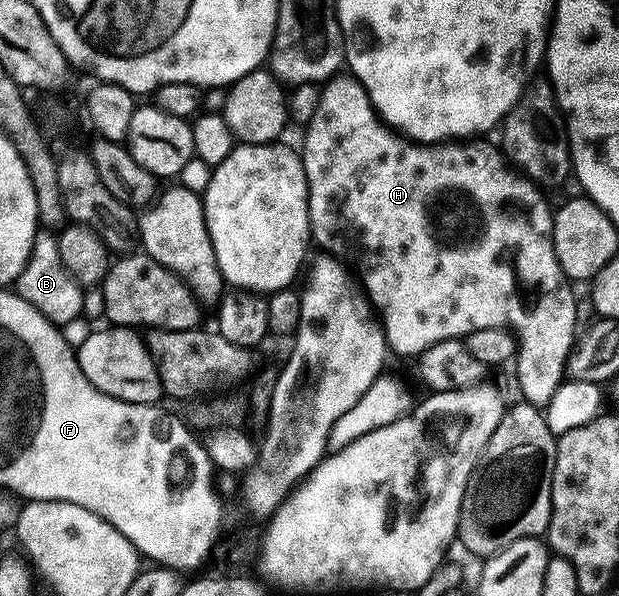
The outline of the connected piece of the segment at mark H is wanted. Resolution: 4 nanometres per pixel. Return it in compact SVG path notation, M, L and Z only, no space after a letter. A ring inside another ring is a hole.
M348 74L337 75L323 85L318 110L314 110L312 119L307 121L306 128L308 133L304 136L302 159L304 172L308 175L308 223L311 239L315 243L317 240L324 247L322 249L327 255L335 257L336 260L352 268L356 267L355 275L358 280L360 275L359 283L371 307L378 313L387 347L392 352L394 350L404 356L416 358L427 348L443 340L466 338L475 328L511 330L518 337L518 344L524 347L524 356L528 356L524 364L532 364L536 356L552 356L552 352L564 352L564 348L573 351L574 337L577 335L576 308L568 304L572 300L571 294L560 292L560 287L566 284L566 277L558 266L558 258L552 249L553 209L551 207L548 209L547 204L539 196L541 193L537 185L531 180L521 178L519 175L511 176L504 169L505 159L497 149L496 153L494 149L480 144L484 142L421 144L395 134L382 123L376 109L372 107L372 99L363 84Z

